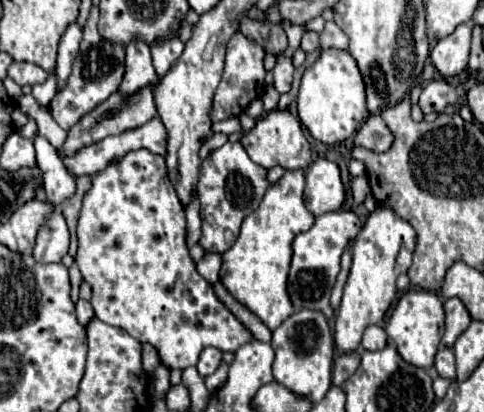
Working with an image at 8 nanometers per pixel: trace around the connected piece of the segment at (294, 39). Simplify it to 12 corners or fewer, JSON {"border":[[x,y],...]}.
{"border":[[283,24],[289,38],[287,50],[282,56],[291,58],[299,48],[301,36],[305,34],[303,26]]}

